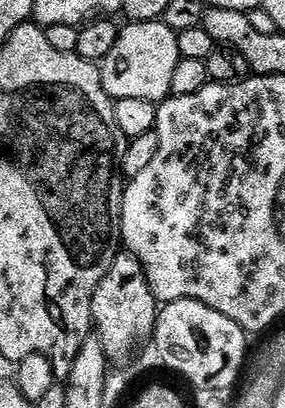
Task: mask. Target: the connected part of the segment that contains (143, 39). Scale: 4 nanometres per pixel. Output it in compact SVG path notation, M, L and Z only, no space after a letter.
M161 20L129 22L118 31L115 47L105 60L100 61L103 90L116 102L123 98L147 98L160 102L171 93L171 77L175 66L182 60L177 33Z

